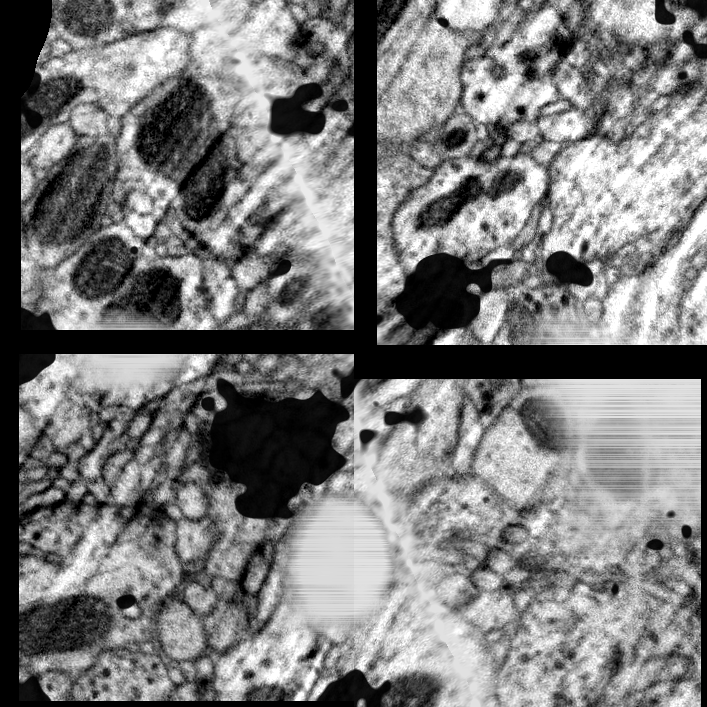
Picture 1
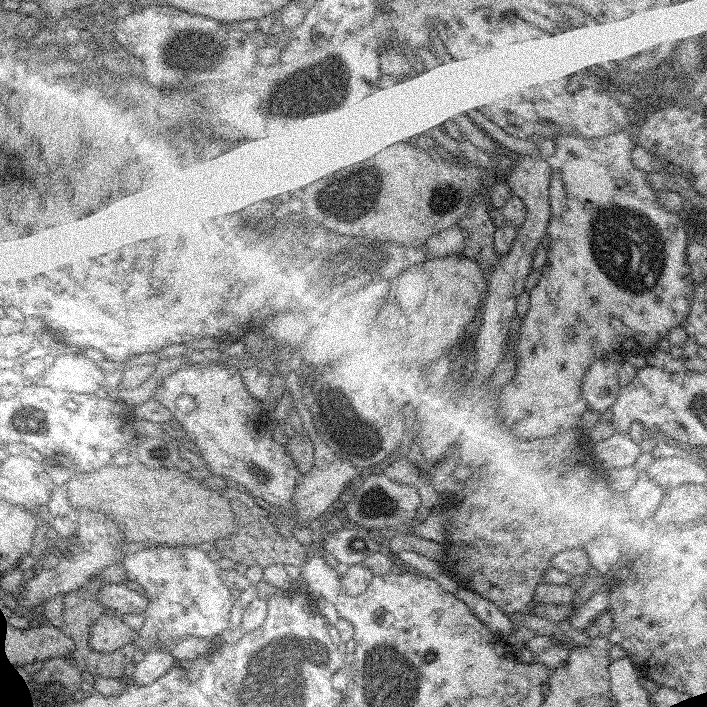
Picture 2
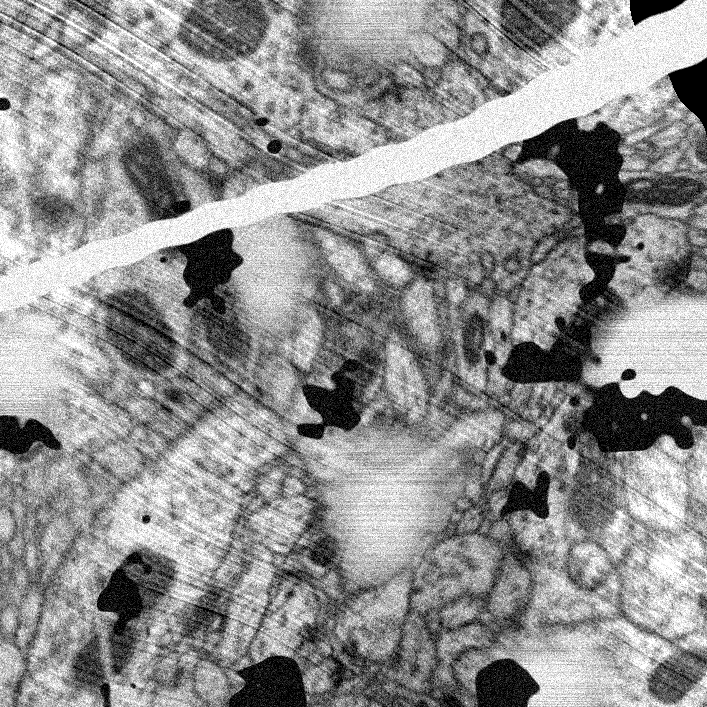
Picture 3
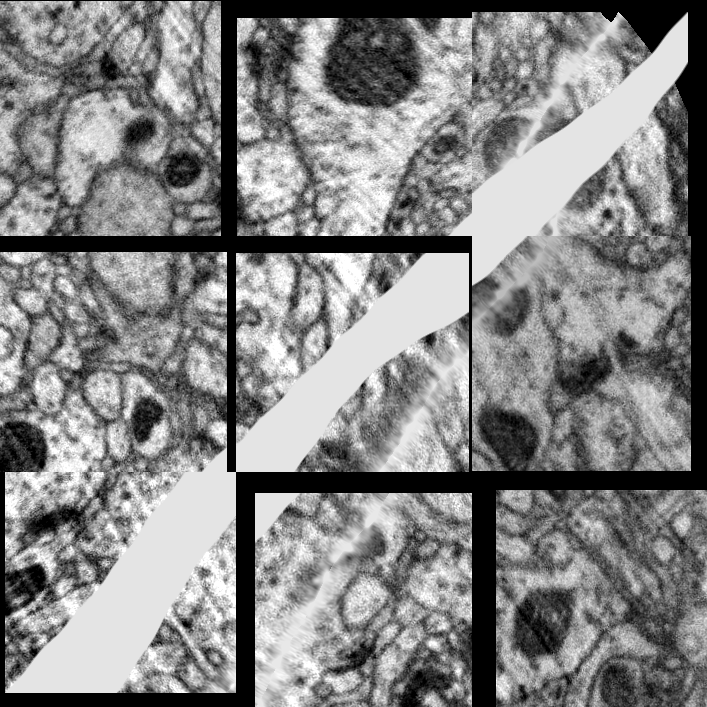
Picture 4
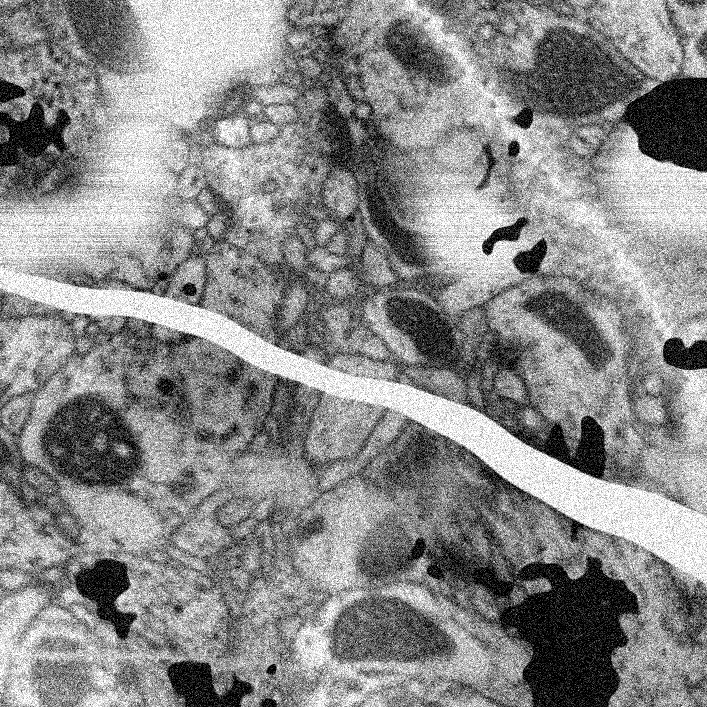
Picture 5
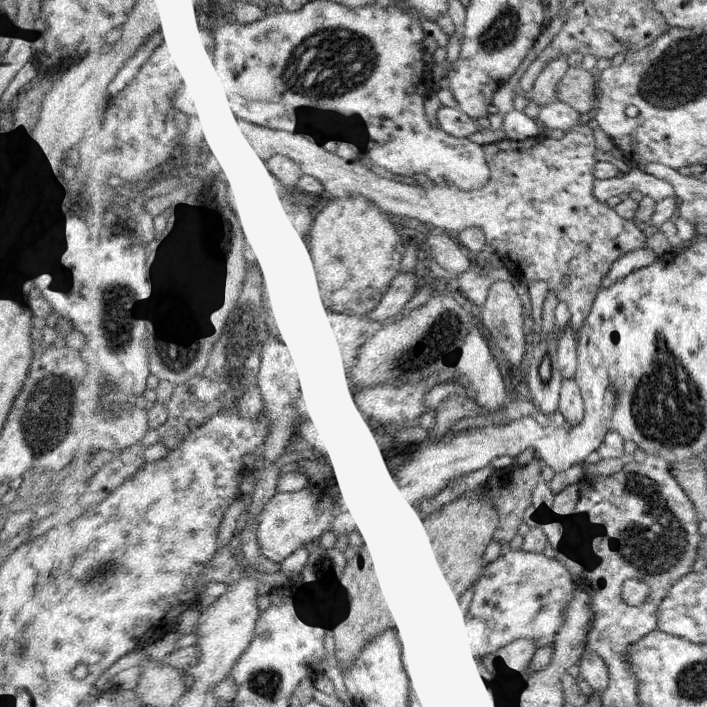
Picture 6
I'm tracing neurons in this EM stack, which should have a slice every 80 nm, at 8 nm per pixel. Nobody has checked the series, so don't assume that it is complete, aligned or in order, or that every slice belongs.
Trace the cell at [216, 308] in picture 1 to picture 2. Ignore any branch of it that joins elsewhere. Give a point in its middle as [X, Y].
[357, 580]

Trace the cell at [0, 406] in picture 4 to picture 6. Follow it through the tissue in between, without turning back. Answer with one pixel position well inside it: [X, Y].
[692, 474]

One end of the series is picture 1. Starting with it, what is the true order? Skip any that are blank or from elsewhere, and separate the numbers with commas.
1, 5, 2, 6, 3, 4

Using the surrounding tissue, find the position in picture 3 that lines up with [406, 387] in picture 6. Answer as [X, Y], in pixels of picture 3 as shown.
[336, 438]

